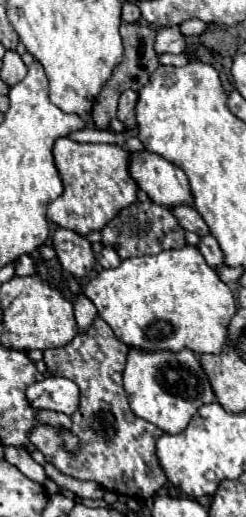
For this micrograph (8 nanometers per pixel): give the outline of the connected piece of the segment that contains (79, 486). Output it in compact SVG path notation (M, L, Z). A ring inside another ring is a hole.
M46 464L44 468L46 468L48 476L50 476L58 486L64 486L64 488L72 490L72 492L74 492L76 496L80 496L80 498L92 498L92 500L98 500L98 498L104 496L102 486L96 484L96 482L82 482L82 480L70 478L70 476L66 476L66 474L60 474L52 464Z

